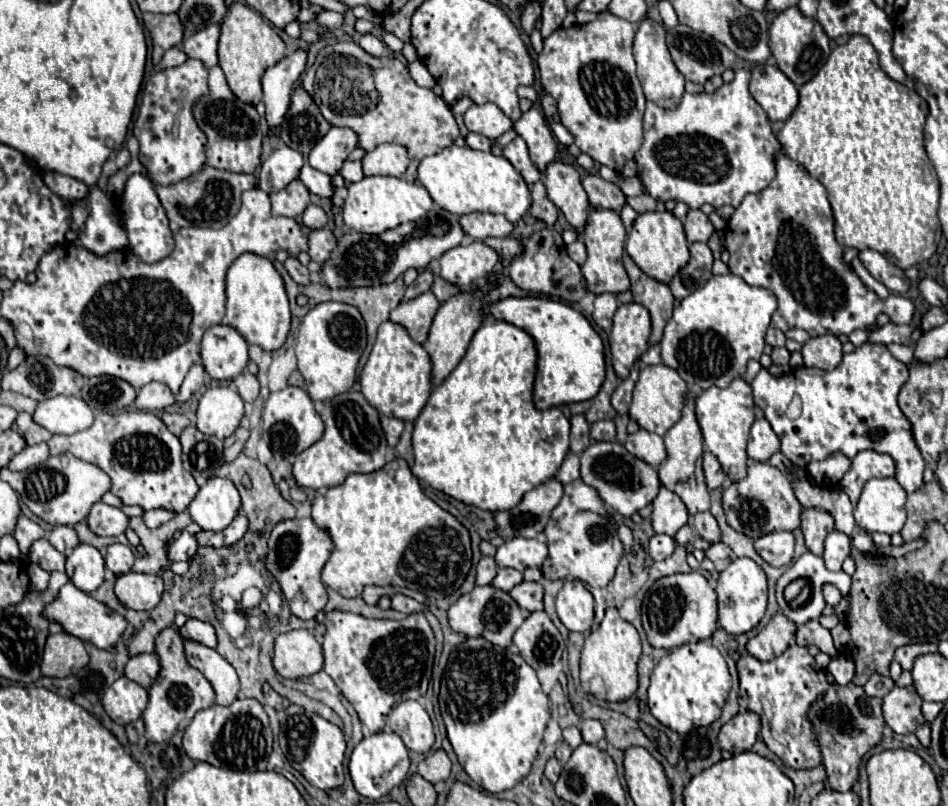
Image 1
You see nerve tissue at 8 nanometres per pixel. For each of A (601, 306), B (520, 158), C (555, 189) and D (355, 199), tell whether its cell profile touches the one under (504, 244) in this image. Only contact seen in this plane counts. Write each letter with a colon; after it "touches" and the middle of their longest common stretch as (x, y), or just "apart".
A: apart
B: apart
C: apart
D: apart

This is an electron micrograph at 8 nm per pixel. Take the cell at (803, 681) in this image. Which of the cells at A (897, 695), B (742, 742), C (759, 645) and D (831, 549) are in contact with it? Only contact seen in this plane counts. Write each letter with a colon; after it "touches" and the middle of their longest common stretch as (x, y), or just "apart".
A: apart
B: touches (759, 717)
C: touches (770, 659)
D: apart

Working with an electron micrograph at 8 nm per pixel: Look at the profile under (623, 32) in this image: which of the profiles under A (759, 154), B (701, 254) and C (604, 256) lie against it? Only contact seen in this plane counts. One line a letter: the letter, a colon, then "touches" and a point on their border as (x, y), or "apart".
A: touches (642, 130)
B: apart
C: apart

